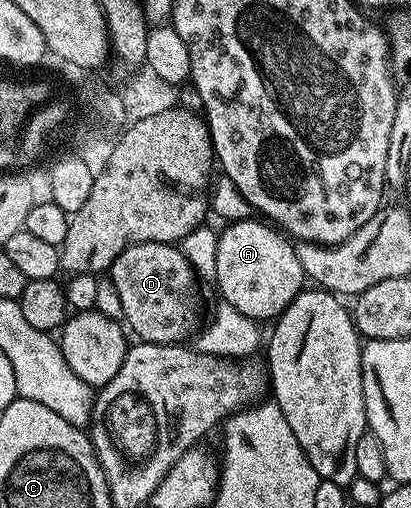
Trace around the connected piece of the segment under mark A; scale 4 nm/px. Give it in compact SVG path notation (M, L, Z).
M256 220L234 221L219 230L214 282L227 304L252 321L265 323L283 313L305 288L306 278L302 263L298 263L295 244L279 228Z

